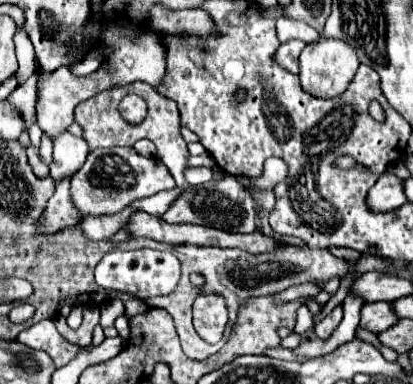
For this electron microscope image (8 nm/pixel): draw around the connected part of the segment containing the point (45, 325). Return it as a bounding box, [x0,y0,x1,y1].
[17,321,79,367]

